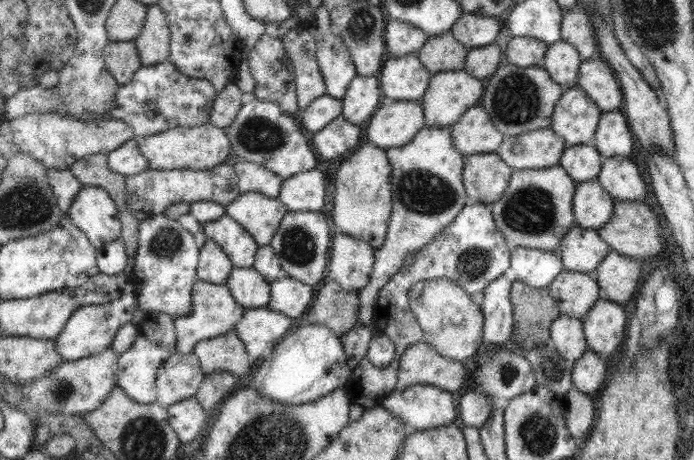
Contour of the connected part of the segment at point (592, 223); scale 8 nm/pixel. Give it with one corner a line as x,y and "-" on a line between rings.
599,180
576,182
574,190
574,220
584,228
602,228
613,214
615,200

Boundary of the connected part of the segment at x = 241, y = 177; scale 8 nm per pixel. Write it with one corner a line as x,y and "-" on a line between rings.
240,159
233,166
233,170
237,175
240,193
254,191
261,192
272,199
279,197
283,179
274,172
268,171
264,166

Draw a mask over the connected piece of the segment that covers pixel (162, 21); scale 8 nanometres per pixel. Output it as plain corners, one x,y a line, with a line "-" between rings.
160,4
147,7
142,32
134,41
143,66
152,66
167,60
170,52
170,30

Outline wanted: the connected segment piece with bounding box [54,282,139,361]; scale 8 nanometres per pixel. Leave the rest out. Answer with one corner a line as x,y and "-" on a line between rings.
126,282
122,291
123,294
119,299
106,304
84,305
72,313
62,331
58,333
58,337
54,339
56,352
64,361
86,358
110,349
118,329
128,321
135,321
139,307
132,282

